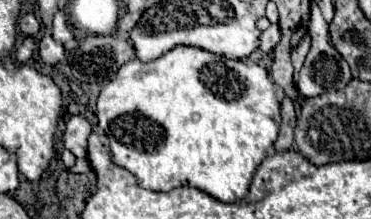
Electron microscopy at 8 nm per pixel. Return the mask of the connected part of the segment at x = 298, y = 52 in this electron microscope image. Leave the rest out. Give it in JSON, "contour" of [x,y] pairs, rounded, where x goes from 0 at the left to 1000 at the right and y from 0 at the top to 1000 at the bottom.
{"contour":[[[822,160],[817,169],[817,187],[795,215],[795,242],[790,242],[790,288],[795,288],[795,352],[801,352],[801,324],[806,324],[806,306],[817,297],[817,279],[822,279],[822,251],[827,251],[827,233],[833,233],[833,205],[838,205],[838,169],[833,160]]]}

